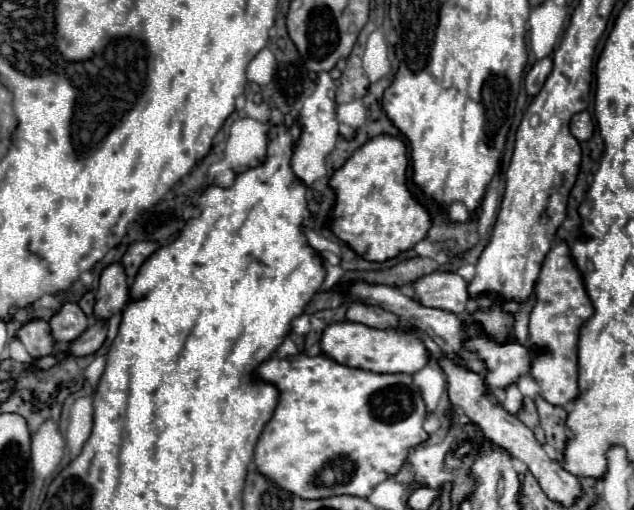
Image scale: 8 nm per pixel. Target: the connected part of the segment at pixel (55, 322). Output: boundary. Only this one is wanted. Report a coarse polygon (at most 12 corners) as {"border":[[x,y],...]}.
{"border":[[66,303],[50,319],[52,337],[70,345],[88,329],[88,317]]}

